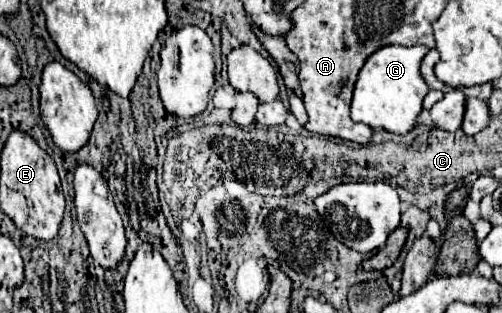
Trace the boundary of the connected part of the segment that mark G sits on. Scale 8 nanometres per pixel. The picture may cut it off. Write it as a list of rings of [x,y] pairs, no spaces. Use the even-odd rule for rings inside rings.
[[[390,44],[388,48],[380,48],[372,56],[368,56],[354,86],[350,118],[354,122],[368,124],[370,128],[384,128],[396,134],[410,132],[422,110],[422,100],[428,94],[428,86],[420,76],[420,62],[426,52],[428,48],[424,48],[422,44]]]

